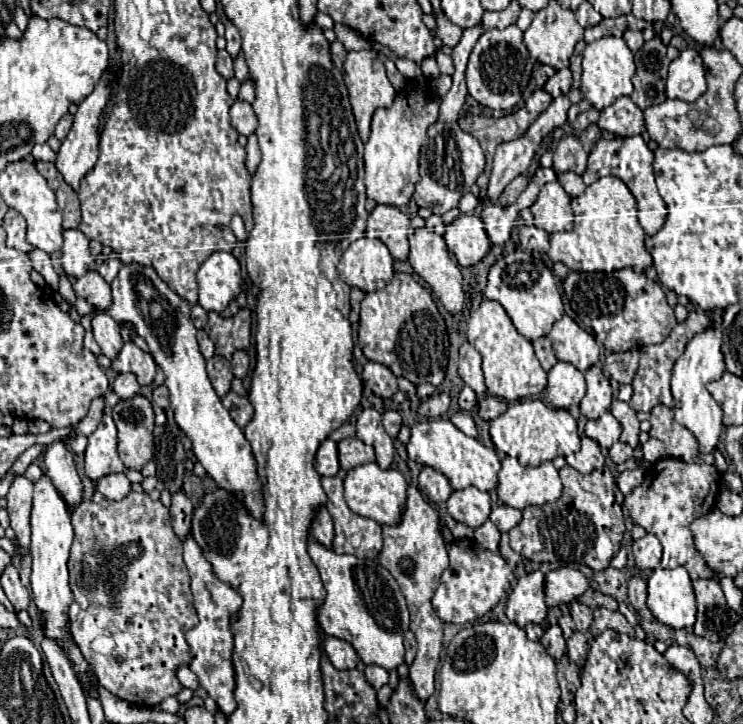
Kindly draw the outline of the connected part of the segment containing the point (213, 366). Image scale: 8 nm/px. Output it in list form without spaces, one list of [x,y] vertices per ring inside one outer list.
[[[214,354],[210,360],[208,360],[208,376],[210,376],[210,382],[216,390],[216,394],[220,398],[224,398],[228,392],[230,392],[230,382],[232,382],[232,370],[230,370],[230,362],[228,360],[222,360],[222,356]]]

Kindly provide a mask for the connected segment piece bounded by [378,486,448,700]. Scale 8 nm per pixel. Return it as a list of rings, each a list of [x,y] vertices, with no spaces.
[[[408,486],[408,498],[402,512],[402,518],[396,526],[382,526],[384,534],[384,548],[378,556],[380,564],[396,578],[400,590],[408,602],[410,610],[410,630],[416,636],[418,650],[416,658],[410,666],[410,680],[416,688],[420,700],[428,700],[435,691],[436,666],[440,662],[442,650],[442,620],[438,620],[436,612],[432,610],[432,594],[440,584],[440,574],[448,568],[448,546],[442,538],[442,524],[438,512],[422,498],[418,488]]]

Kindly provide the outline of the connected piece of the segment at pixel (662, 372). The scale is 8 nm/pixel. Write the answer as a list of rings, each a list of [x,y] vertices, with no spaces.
[[[690,310],[686,322],[682,324],[676,324],[672,334],[662,342],[662,344],[654,344],[654,346],[644,346],[640,350],[640,366],[638,366],[638,372],[632,380],[632,388],[634,388],[634,394],[632,394],[632,400],[628,402],[636,412],[650,412],[654,406],[658,404],[664,404],[668,408],[674,408],[674,400],[672,400],[672,394],[670,394],[670,376],[672,376],[672,366],[674,362],[684,354],[684,348],[686,344],[700,332],[704,332],[706,328],[710,326],[710,318],[704,314],[704,312],[696,312],[696,310]]]

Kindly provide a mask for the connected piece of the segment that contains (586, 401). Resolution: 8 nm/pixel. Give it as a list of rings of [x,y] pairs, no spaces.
[[[594,364],[586,370],[586,384],[588,384],[588,390],[580,402],[580,412],[588,420],[592,420],[610,410],[612,388],[610,388],[608,378],[602,374],[600,364]]]

